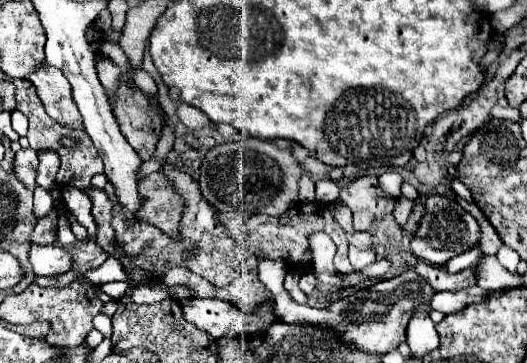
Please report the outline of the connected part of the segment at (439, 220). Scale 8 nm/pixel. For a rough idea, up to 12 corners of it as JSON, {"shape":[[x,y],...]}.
{"shape":[[430,195],[410,251],[442,265],[478,243],[454,197]]}

